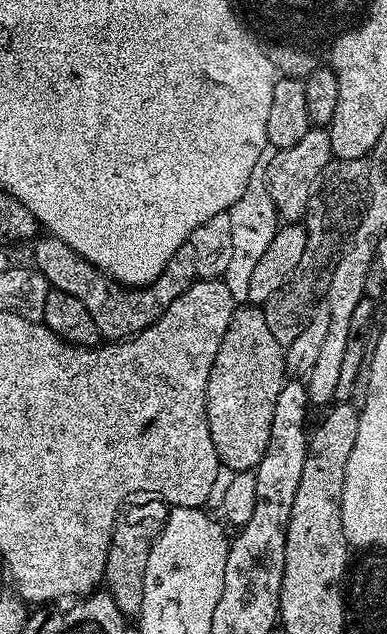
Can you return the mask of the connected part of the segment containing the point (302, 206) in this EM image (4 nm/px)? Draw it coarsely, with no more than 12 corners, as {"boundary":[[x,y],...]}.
{"boundary":[[320,126],[273,151],[266,179],[279,219],[303,221],[334,159]]}

